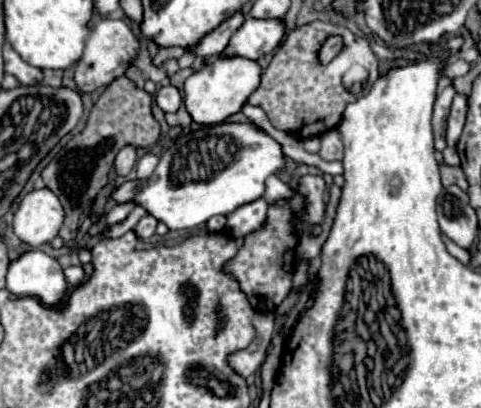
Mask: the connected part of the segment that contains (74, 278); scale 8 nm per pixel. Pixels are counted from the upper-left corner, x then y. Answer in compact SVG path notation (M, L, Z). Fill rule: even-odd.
M68 266L68 268L64 268L64 276L66 276L70 288L74 288L84 280L84 270L82 270L82 266Z

